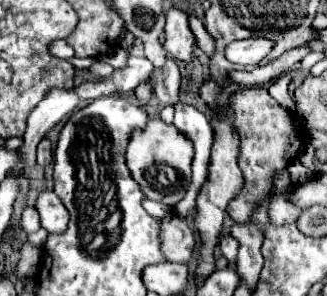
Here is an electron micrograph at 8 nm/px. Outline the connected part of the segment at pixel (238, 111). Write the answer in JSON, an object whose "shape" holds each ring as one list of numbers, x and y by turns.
{"shape":[[250,87,250,89,242,89,242,91,234,93,232,109,234,109,234,125,240,133,238,163,244,173,246,185,238,193,238,197,234,197,228,203,226,213,236,223,248,223,254,209,274,193,276,171,286,169,288,163,302,153,302,149,306,145,306,137,304,137,304,125,302,125,300,117,288,109,282,109,278,105,278,101,270,97,266,87]]}

